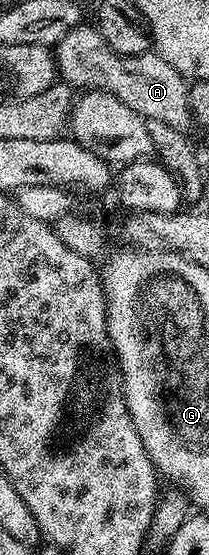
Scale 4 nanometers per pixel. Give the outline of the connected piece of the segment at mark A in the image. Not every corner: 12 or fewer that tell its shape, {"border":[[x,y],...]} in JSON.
{"border":[[95,25],[60,37],[57,75],[145,120],[193,129],[189,83],[160,54],[119,54]]}

